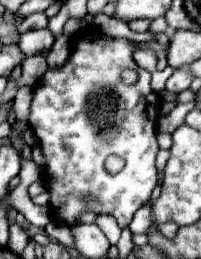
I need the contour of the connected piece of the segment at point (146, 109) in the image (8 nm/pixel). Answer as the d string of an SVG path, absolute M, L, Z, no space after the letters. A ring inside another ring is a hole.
M82 36L76 40L66 64L48 70L34 88L30 128L46 156L44 174L50 178L50 206L68 226L76 226L82 212L94 212L110 214L120 222L120 228L126 228L158 182L154 160L158 154L156 120L160 100L150 88L152 74L140 68L132 58L138 48L152 48L156 52L156 70L166 66L166 52L158 42L140 46L124 38L106 42L96 36ZM124 68L138 72L140 78L134 86L126 86L120 80ZM110 154L126 160L124 170L114 176L104 168L104 160ZM88 194L94 196L94 200L86 200Z

